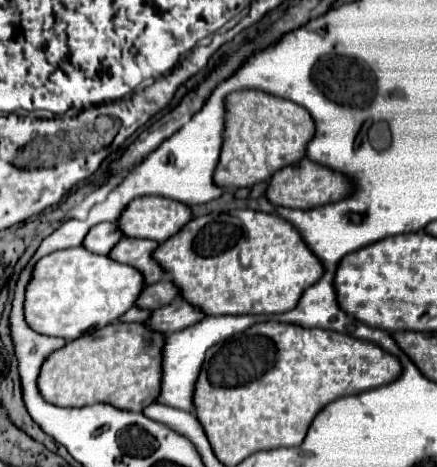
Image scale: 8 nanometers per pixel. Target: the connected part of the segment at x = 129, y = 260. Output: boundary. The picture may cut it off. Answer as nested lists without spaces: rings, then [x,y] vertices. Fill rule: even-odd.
[[[125,237],[115,245],[115,249],[109,255],[111,255],[111,259],[115,259],[119,263],[127,263],[127,265],[139,269],[145,277],[145,283],[153,285],[153,283],[159,283],[161,277],[165,275],[163,267],[153,257],[153,251],[157,247],[159,247],[159,243],[149,241],[149,239]]]

